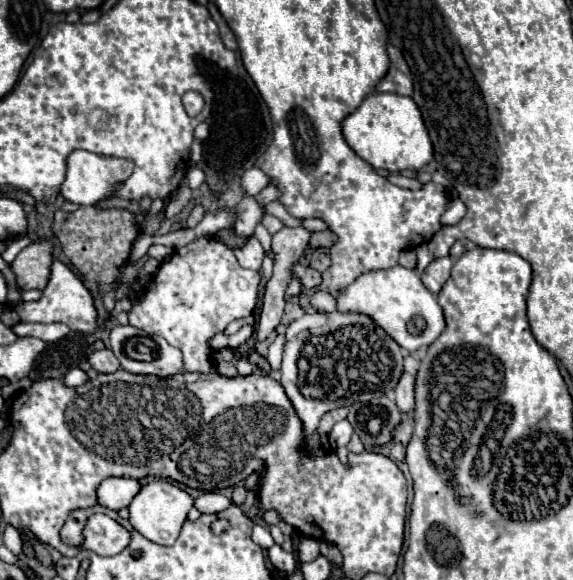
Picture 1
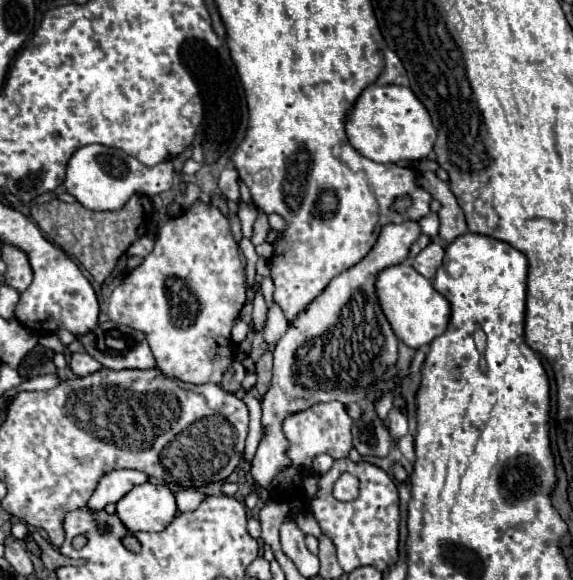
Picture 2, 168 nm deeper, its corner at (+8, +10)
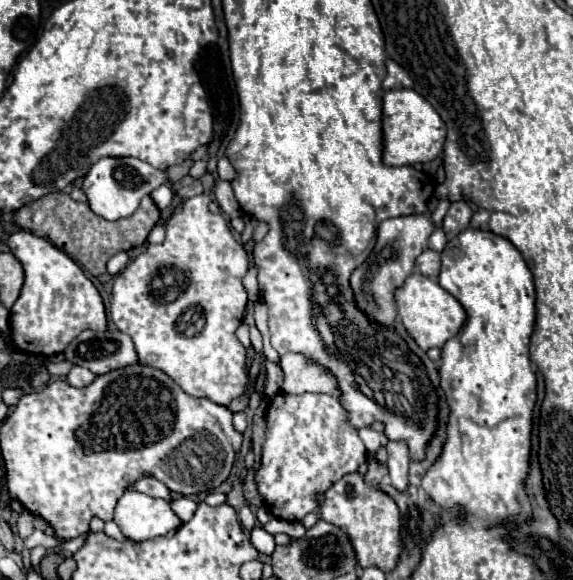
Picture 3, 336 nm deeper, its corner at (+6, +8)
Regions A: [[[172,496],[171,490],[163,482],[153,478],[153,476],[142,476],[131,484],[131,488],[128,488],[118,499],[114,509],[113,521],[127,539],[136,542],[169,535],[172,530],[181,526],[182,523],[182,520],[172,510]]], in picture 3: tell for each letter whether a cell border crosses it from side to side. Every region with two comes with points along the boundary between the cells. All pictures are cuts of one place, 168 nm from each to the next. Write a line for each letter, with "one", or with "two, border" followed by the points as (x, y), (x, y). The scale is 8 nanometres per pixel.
A: two, border (131, 488), (153, 497), (163, 497), (170, 501)

